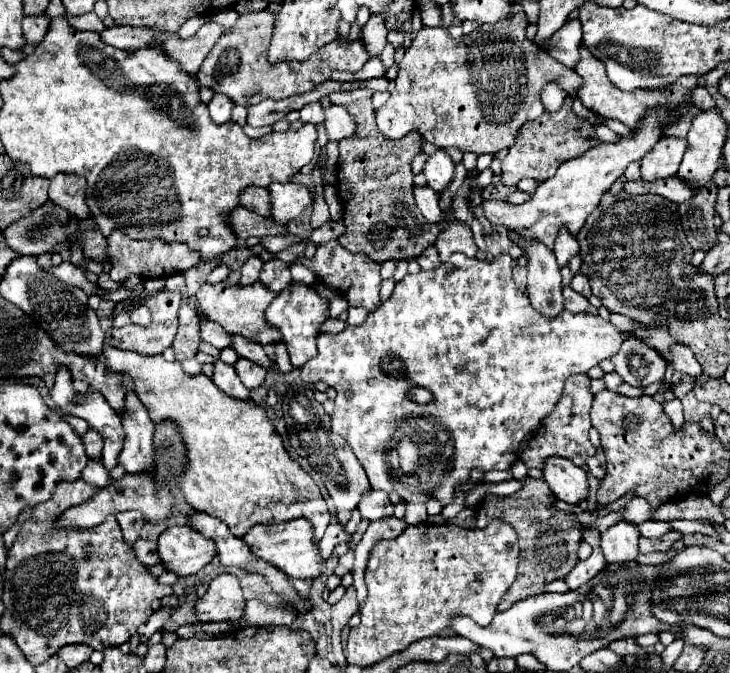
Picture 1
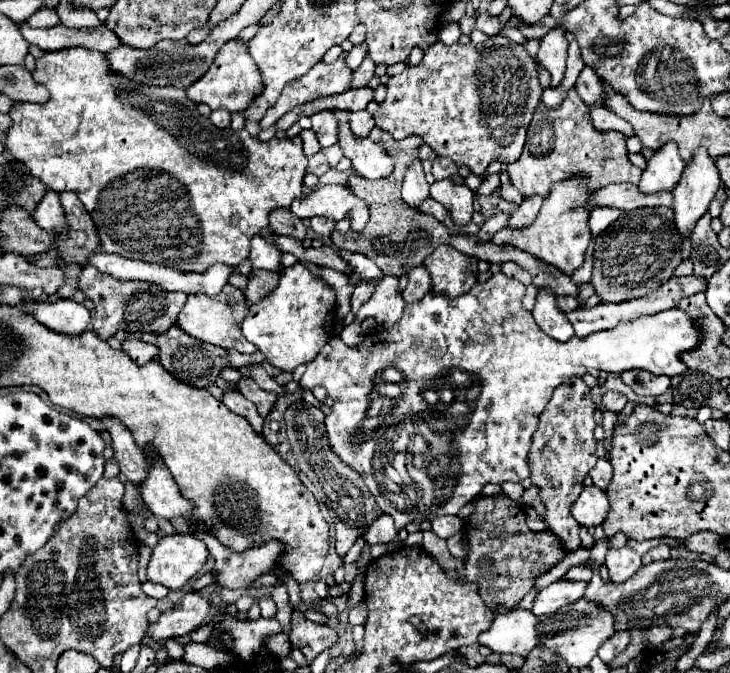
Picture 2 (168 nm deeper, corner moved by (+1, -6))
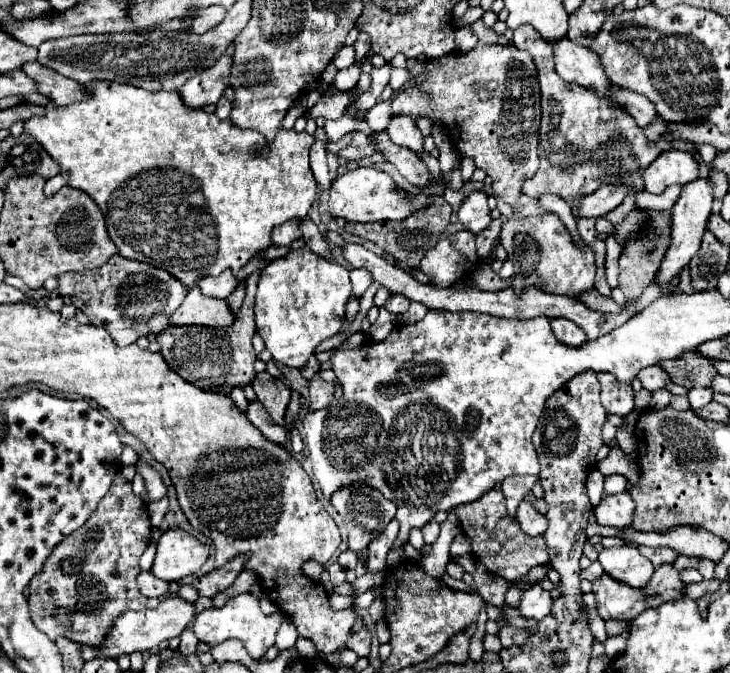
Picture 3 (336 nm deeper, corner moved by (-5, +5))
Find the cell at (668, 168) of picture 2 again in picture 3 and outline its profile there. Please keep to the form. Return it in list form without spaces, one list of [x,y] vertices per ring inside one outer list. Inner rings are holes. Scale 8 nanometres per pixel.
[[[664,151],[658,161],[652,161],[644,171],[644,189],[648,193],[662,193],[670,185],[686,185],[698,179],[698,163],[688,151]]]

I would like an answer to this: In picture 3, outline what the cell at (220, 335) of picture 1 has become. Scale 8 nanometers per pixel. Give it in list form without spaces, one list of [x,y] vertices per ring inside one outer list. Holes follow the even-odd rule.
[[[316,373],[316,377],[310,381],[310,397],[308,397],[308,401],[310,401],[310,405],[314,405],[310,409],[316,411],[316,409],[324,409],[328,405],[333,405],[335,398],[332,393],[334,393],[334,387],[330,383],[322,381],[320,375]]]

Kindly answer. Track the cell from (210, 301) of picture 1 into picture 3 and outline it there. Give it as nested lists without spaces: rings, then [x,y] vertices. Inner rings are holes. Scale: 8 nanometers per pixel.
[[[198,287],[188,289],[186,299],[170,317],[170,325],[202,325],[202,327],[228,327],[234,315],[226,301],[206,297]]]

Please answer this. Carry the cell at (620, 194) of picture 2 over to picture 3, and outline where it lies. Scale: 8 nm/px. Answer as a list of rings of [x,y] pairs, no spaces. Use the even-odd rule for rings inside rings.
[[[602,185],[594,193],[584,195],[578,203],[574,203],[572,215],[574,217],[592,217],[592,219],[604,217],[612,209],[616,209],[624,201],[624,195],[628,195],[628,193],[630,193],[630,189],[622,187],[622,185]]]

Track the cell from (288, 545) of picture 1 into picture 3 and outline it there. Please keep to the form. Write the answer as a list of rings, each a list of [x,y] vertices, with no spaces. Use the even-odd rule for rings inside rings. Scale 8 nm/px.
[[[236,557],[236,559],[228,561],[222,569],[214,569],[214,571],[194,579],[192,587],[198,591],[200,597],[214,597],[216,593],[228,589],[234,583],[238,573],[242,571],[242,565],[244,565],[244,559]]]

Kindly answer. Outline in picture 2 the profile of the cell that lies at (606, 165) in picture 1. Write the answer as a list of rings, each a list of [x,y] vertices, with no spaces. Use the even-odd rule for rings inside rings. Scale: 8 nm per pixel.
[[[570,176],[568,180],[560,180],[550,188],[550,196],[544,198],[542,210],[538,212],[536,220],[522,228],[512,230],[504,228],[494,234],[494,244],[512,244],[524,252],[530,252],[532,256],[560,268],[562,272],[570,274],[584,262],[584,252],[590,244],[590,226],[588,226],[588,200],[592,200],[592,190],[588,188],[586,176]]]

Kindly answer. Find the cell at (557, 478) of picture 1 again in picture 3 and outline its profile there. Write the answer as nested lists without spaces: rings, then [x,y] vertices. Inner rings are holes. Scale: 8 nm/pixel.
[[[628,491],[610,495],[600,501],[600,505],[594,509],[594,517],[598,525],[608,525],[616,529],[630,527],[630,521],[634,517],[634,501]]]

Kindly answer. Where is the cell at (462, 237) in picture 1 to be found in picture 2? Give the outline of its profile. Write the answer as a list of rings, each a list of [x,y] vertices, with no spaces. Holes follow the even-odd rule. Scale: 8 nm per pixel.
[[[438,246],[426,260],[424,266],[432,276],[432,290],[448,296],[464,294],[472,288],[478,278],[478,260],[458,252],[454,246]]]

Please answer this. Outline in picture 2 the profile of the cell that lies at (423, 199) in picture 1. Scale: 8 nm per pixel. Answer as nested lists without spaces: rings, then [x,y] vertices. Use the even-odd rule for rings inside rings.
[[[414,160],[412,166],[406,170],[404,176],[404,184],[402,184],[402,198],[406,204],[410,204],[412,208],[420,208],[420,204],[428,198],[428,182],[424,178],[424,170],[422,170],[422,162]]]

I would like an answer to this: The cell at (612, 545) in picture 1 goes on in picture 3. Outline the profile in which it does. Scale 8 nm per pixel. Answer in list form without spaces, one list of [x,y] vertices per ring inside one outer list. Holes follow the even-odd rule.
[[[628,545],[600,551],[598,561],[602,563],[606,575],[636,589],[646,587],[654,573],[654,565],[636,547]]]

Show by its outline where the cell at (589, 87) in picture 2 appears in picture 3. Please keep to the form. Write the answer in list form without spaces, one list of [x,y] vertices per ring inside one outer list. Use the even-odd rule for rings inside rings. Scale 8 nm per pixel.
[[[622,89],[622,91],[618,91],[616,97],[618,97],[620,101],[626,101],[628,113],[636,119],[636,123],[638,123],[642,129],[648,127],[648,125],[652,125],[654,119],[658,117],[654,105],[652,105],[646,97],[642,97],[642,95],[634,95],[632,91]]]

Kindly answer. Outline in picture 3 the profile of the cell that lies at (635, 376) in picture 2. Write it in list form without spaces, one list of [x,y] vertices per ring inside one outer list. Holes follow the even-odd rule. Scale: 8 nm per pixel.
[[[652,365],[652,367],[642,369],[640,375],[638,375],[638,379],[642,381],[642,387],[644,387],[646,391],[650,391],[650,393],[666,387],[666,383],[670,381],[668,373],[666,373],[662,367],[658,367],[658,365]]]

